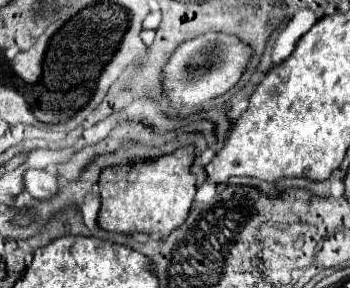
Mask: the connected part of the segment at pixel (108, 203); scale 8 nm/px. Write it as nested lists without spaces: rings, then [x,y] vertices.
[[[183,146],[159,158],[133,160],[119,166],[107,166],[99,174],[99,226],[109,232],[145,232],[167,238],[179,228],[193,204],[197,192],[197,176],[191,172],[195,162],[195,146]]]

